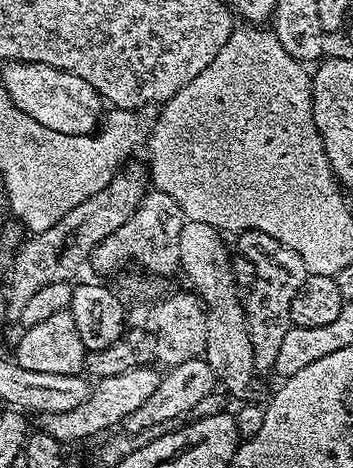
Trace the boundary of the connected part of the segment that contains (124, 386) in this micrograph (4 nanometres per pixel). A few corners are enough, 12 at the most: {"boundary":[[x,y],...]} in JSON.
{"boundary":[[148,364],[102,377],[40,428],[62,443],[120,426],[162,374]]}

